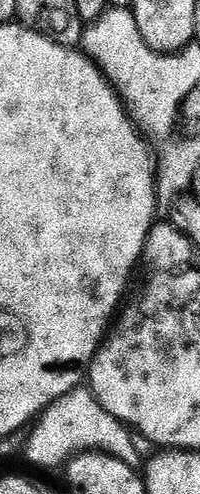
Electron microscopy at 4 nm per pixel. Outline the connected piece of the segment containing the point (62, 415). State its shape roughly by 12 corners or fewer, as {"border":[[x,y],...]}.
{"border":[[85,385],[41,412],[25,443],[37,467],[102,451],[135,472],[134,432]]}

